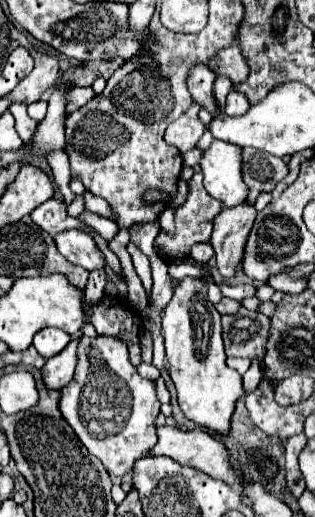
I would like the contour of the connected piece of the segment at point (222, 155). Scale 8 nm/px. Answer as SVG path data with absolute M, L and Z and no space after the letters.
M221 139L213 141L201 159L201 171L205 177L203 185L213 199L223 203L223 207L241 205L249 195L241 165L241 147Z

